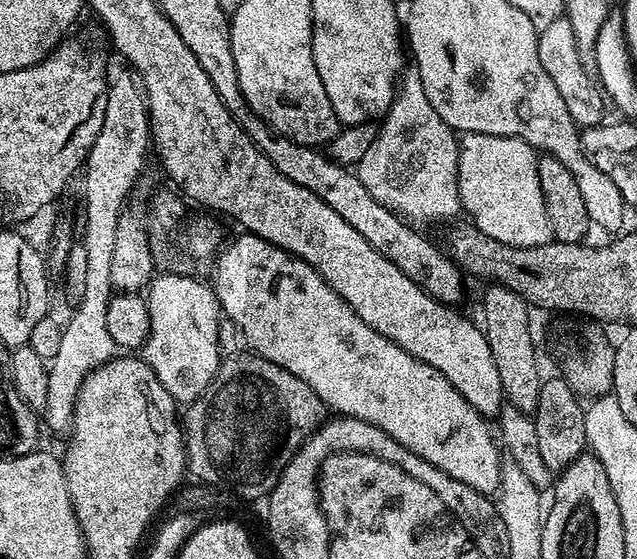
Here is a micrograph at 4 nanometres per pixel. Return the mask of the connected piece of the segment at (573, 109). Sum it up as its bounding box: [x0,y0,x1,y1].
[537,16,607,127]

